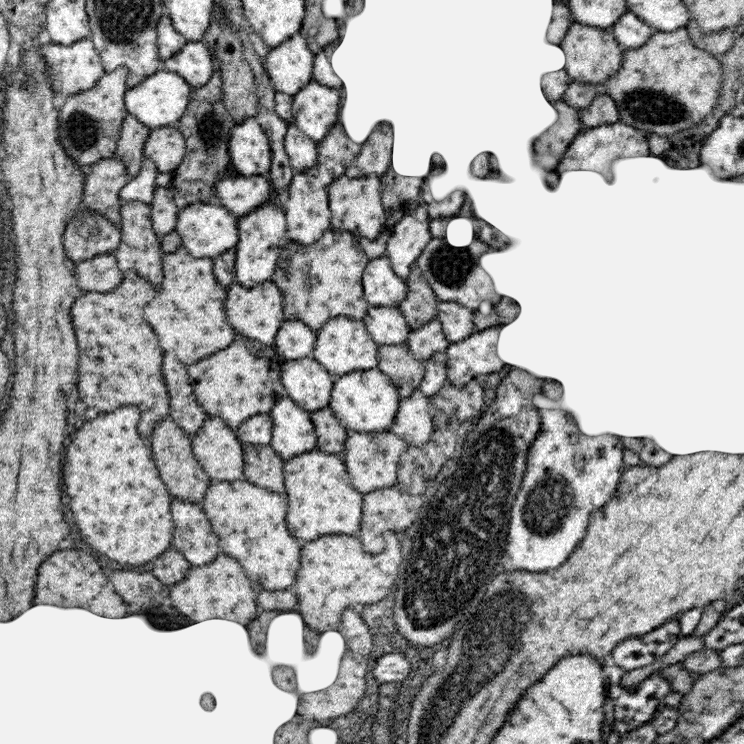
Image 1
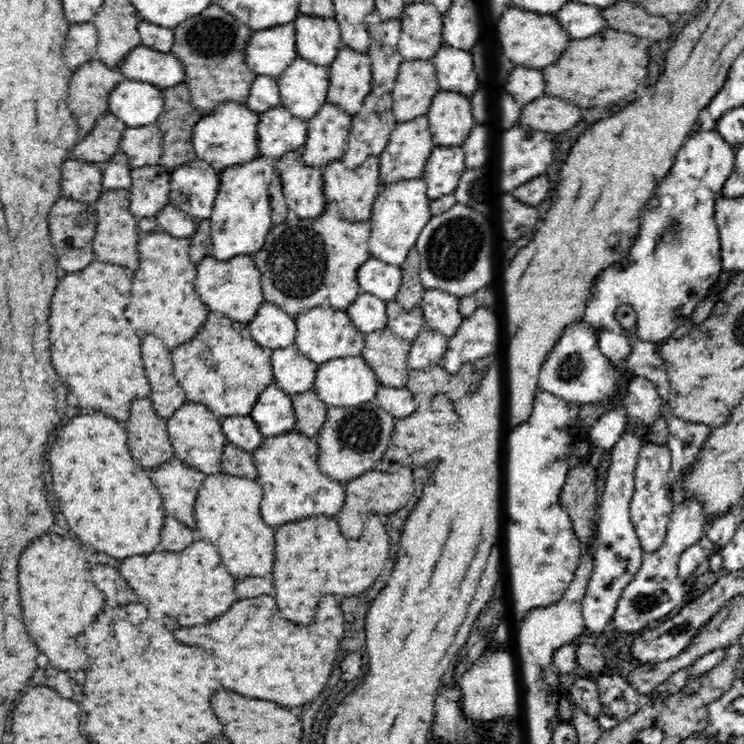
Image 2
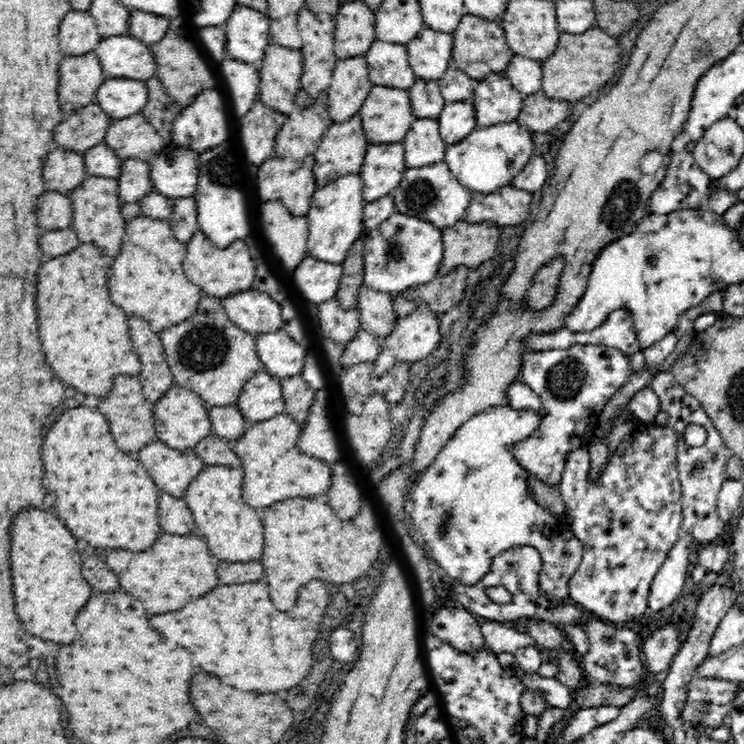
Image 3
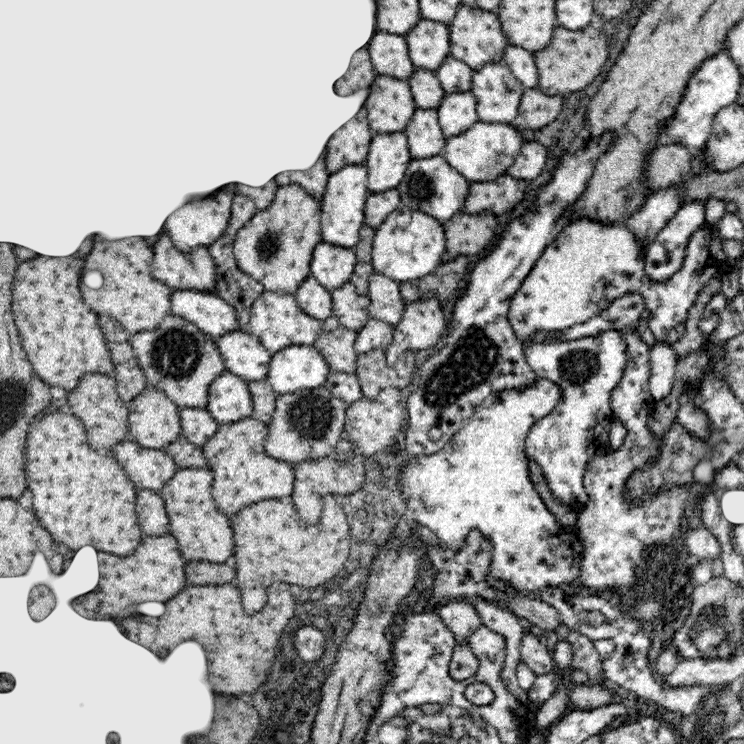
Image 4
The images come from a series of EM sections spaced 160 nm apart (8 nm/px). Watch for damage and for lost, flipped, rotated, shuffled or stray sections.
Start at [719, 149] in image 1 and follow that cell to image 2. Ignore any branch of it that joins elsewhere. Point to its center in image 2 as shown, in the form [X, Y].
[735, 127]

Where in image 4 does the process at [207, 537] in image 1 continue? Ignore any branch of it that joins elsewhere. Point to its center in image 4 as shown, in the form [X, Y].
[150, 469]

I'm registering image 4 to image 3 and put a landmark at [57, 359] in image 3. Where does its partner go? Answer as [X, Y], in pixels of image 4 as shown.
[43, 364]

